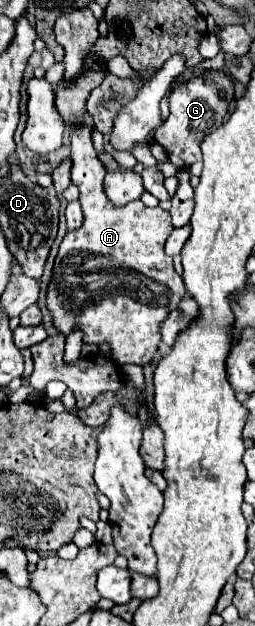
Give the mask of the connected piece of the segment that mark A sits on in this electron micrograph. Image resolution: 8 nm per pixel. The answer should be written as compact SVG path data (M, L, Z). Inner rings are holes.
M78 124L76 128L70 130L70 148L72 148L72 162L74 162L72 182L80 188L84 224L82 228L68 232L60 244L52 282L48 286L48 310L54 318L56 328L62 334L70 334L70 330L78 326L84 332L84 342L88 344L108 342L112 346L112 354L118 366L126 366L126 364L144 366L152 362L158 350L158 344L160 344L158 324L186 296L182 276L174 272L172 258L168 258L168 254L164 252L164 242L172 232L170 212L162 208L148 208L142 202L134 202L124 208L116 208L108 202L102 190L106 168L94 150L92 132L94 128L90 124Z

